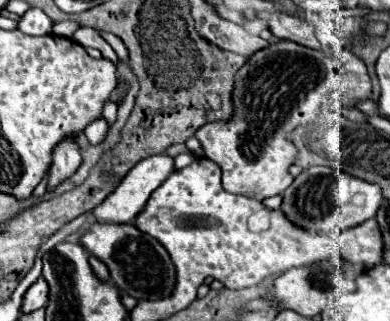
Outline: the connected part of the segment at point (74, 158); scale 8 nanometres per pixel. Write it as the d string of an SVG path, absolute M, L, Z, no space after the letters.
M61 140L61 144L53 150L53 162L51 162L51 178L49 188L57 186L65 178L69 178L81 164L79 146L75 140Z

